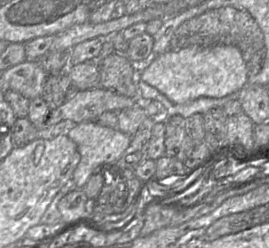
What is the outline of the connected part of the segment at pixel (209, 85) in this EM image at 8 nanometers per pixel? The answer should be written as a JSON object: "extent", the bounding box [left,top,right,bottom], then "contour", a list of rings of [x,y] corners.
{"extent":[138,45,248,103],"contour":[[[234,45],[190,46],[169,49],[138,66],[138,80],[156,88],[171,102],[189,103],[201,97],[220,98],[240,91],[248,84],[247,66]]]}

